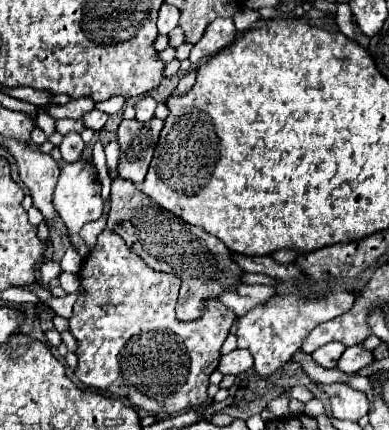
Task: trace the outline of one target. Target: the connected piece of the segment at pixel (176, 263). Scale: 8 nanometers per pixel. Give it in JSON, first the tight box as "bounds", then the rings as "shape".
{"bounds":[107,178,243,322],"shape":[[[115,178],[111,186],[111,212],[107,216],[107,228],[119,234],[125,244],[147,262],[149,268],[181,278],[177,300],[177,318],[181,322],[199,320],[209,300],[219,300],[223,292],[243,284],[243,268],[233,260],[233,252],[219,242],[219,238],[203,228],[175,218],[175,214],[167,210],[159,210],[159,206],[155,206],[137,184],[123,178]]]}

